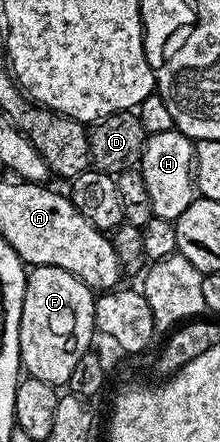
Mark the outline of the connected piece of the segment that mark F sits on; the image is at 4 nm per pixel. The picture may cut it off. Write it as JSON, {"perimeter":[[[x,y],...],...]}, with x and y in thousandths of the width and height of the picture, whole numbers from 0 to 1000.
{"perimeter":[[[150,602],[114,627],[114,663],[105,665],[105,710],[86,729],[86,792],[95,828],[127,848],[177,855],[177,864],[214,864],[245,873],[309,871],[359,810],[409,794],[405,778],[432,762],[432,661],[377,636],[341,629],[305,611],[268,611],[268,602]]]}

